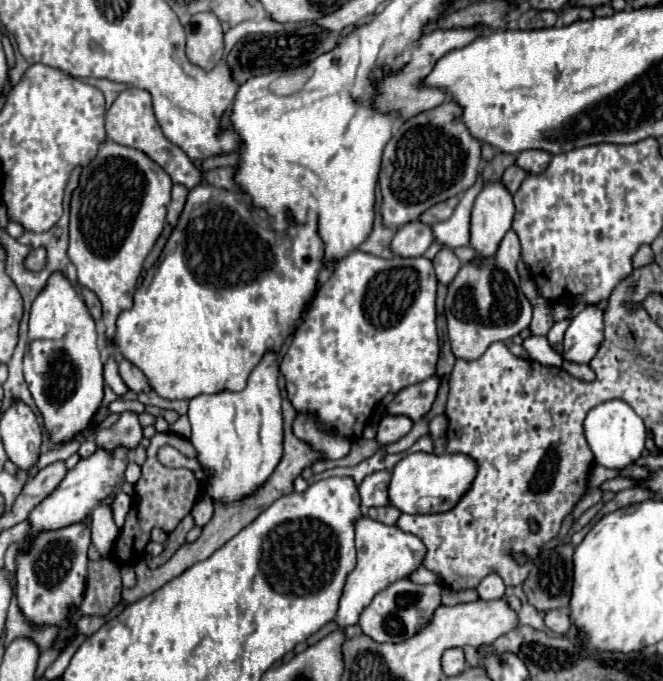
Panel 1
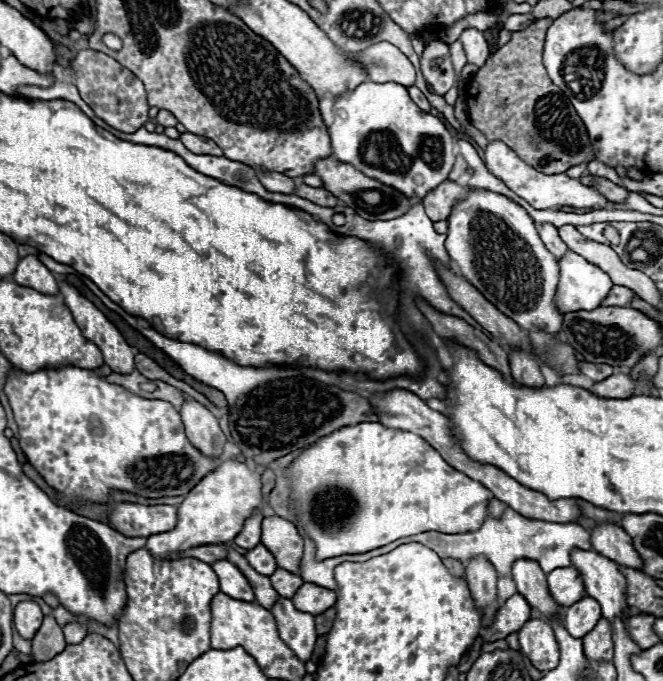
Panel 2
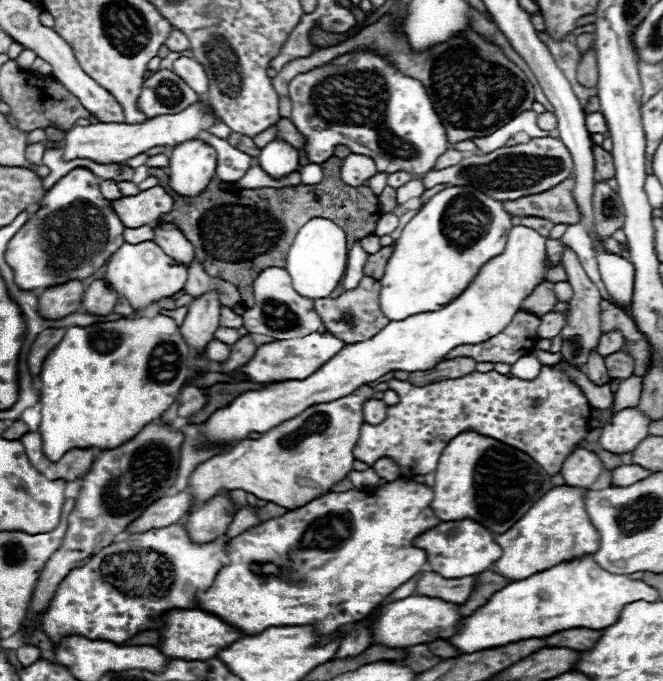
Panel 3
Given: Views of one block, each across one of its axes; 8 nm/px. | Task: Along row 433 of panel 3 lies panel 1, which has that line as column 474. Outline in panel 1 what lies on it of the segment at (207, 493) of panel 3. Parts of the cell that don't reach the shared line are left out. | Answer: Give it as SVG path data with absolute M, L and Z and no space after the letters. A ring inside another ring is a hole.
M510 230L496 252L496 266L476 266L470 262L460 268L460 272L448 286L446 322L448 338L456 358L476 360L492 342L510 340L530 326L532 306L520 288L520 276L516 270L518 260L520 240L516 232Z

